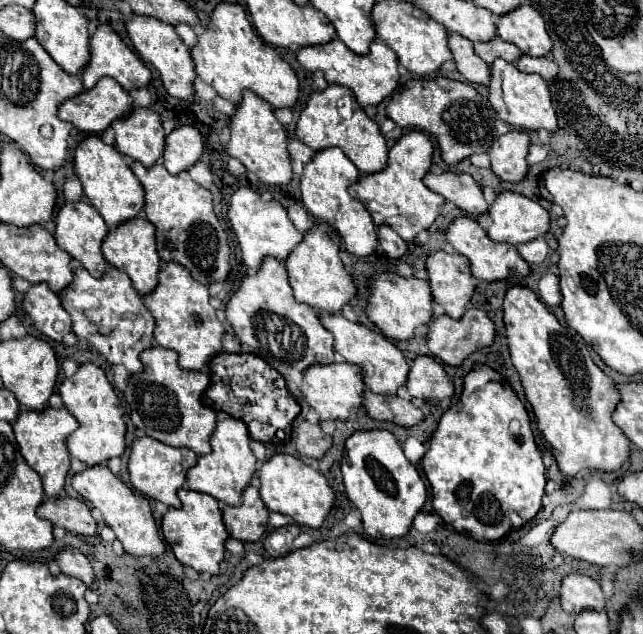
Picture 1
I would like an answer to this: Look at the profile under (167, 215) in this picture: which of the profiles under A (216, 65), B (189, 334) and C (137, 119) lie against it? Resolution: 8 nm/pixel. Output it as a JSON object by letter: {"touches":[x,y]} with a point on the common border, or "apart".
{"A":"apart","B":{"touches":[187,271]},"C":{"touches":[144,165]}}

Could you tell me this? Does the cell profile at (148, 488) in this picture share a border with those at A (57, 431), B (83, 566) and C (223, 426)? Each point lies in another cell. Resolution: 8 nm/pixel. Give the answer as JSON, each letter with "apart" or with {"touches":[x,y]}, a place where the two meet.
{"A":"apart","B":"apart","C":{"touches":[189,469]}}

